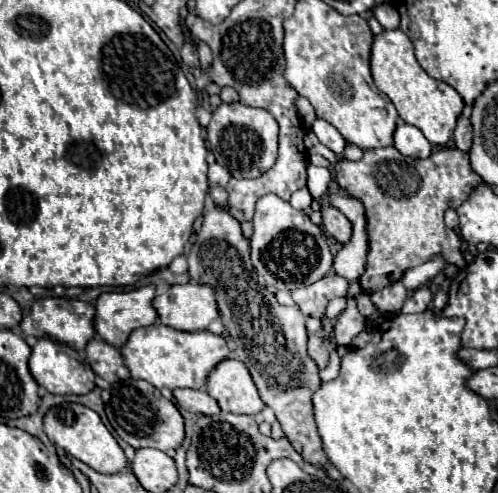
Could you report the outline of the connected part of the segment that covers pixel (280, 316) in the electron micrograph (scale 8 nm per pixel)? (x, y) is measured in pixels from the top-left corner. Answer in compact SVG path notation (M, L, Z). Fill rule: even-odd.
M216 206L204 214L202 230L188 254L188 274L200 284L214 286L234 356L250 370L264 404L274 410L290 444L310 464L326 470L328 458L322 450L322 440L312 416L310 396L320 388L320 376L316 362L306 352L306 318L298 306L280 306L274 294L258 282L248 250L248 240L242 234L240 222L236 222L226 208Z

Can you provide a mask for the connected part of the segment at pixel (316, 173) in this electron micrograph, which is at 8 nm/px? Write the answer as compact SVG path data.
M306 164L308 170L308 190L314 200L322 198L328 194L328 182L330 182L330 172L326 168L318 168L314 164Z

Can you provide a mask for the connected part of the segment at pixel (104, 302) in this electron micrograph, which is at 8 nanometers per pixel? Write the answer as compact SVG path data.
M142 286L142 288L134 288L134 290L126 290L126 292L104 292L100 294L98 302L96 302L96 318L94 318L94 326L96 332L112 346L122 348L124 342L128 340L128 336L142 326L152 326L158 318L152 300L156 296L156 286Z

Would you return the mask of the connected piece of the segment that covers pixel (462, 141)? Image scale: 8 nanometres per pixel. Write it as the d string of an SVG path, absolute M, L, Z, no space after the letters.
M466 106L458 118L458 124L454 128L454 136L452 136L456 148L468 152L472 146L472 124L470 124L470 108Z

